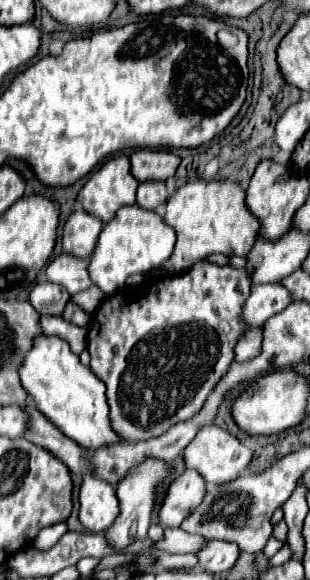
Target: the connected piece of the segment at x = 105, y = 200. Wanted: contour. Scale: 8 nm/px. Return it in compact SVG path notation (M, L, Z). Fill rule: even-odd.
M116 156L116 158L106 160L90 176L90 180L84 184L84 188L78 194L78 202L82 204L82 208L88 214L98 216L106 224L110 218L114 218L114 214L122 206L134 206L134 202L136 202L136 188L138 188L138 180L130 174L130 160L128 160L128 156Z

